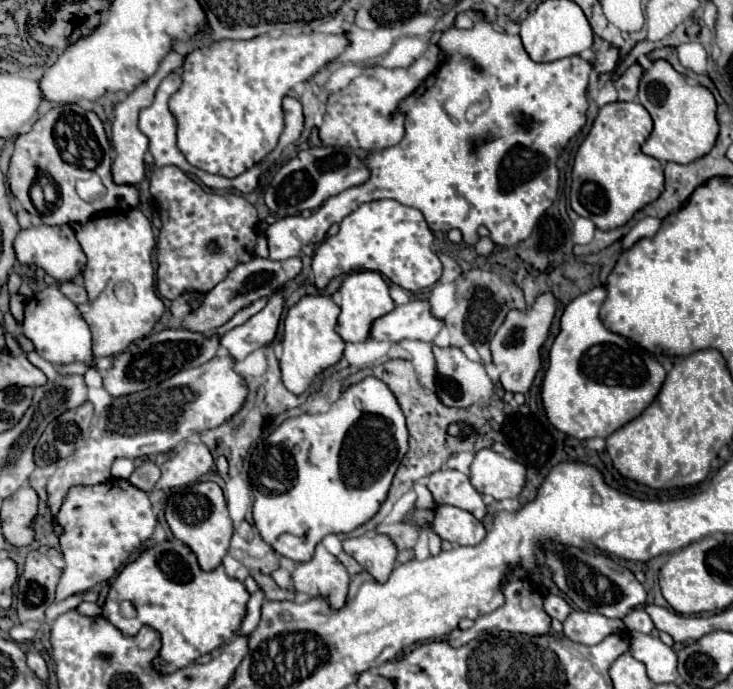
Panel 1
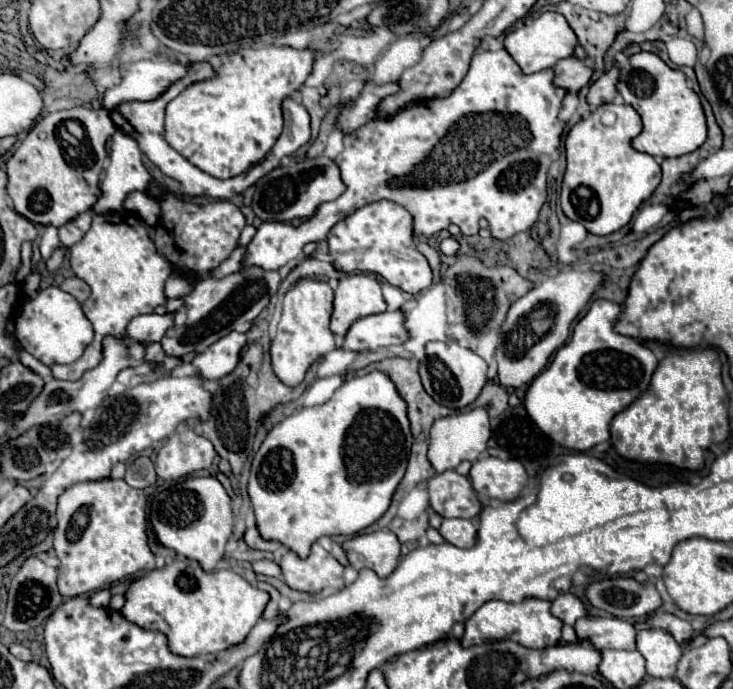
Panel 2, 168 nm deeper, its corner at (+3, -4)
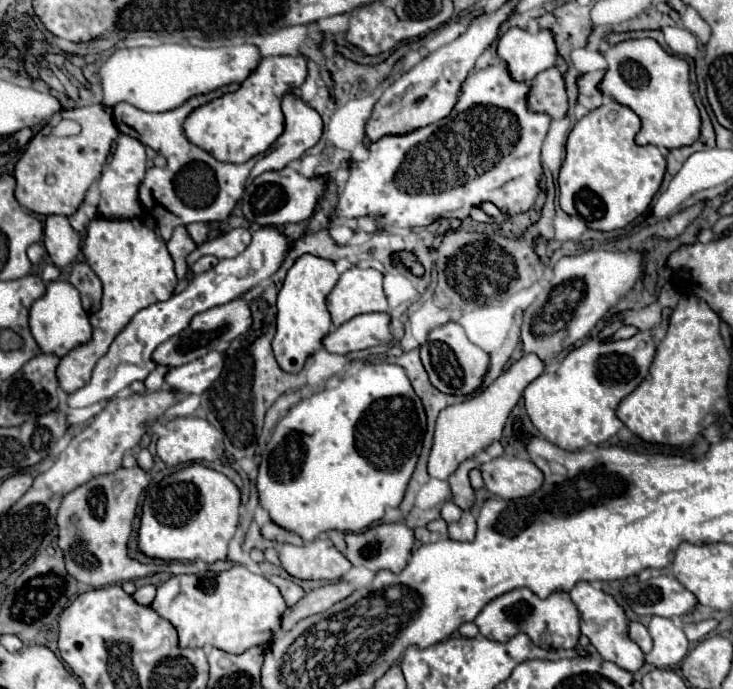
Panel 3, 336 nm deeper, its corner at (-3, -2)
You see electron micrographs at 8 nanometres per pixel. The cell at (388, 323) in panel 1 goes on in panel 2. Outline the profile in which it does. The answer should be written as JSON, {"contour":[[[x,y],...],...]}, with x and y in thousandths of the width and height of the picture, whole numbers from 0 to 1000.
{"contour":[[[547,450],[520,453],[487,464],[473,488],[468,505],[473,508],[517,508],[542,502],[558,493],[553,456]]]}

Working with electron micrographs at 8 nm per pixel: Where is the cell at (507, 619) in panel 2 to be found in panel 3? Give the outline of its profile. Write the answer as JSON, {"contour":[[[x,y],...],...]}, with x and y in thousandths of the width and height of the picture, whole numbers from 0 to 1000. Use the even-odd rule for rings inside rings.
{"contour":[[[705,853],[697,856],[675,871],[670,871],[648,897],[648,906],[653,909],[653,917],[662,926],[670,926],[675,932],[692,932],[697,929],[703,920],[714,917],[719,920],[733,938],[741,938],[746,943],[752,940],[784,940],[793,923],[790,914],[790,885],[787,877],[779,871],[776,859],[757,859],[746,868],[735,868],[733,862],[727,862],[722,853]],[[749,920],[760,920],[771,929],[760,929],[760,923],[749,923]]]}

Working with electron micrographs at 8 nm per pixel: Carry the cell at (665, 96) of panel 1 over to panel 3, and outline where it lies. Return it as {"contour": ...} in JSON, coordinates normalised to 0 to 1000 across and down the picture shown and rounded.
{"contour":[[[891,55],[850,58],[823,75],[828,102],[817,119],[823,139],[861,157],[874,171],[869,209],[894,209],[899,215],[940,212],[954,200],[954,160],[940,131],[940,96],[932,84],[910,78]]]}

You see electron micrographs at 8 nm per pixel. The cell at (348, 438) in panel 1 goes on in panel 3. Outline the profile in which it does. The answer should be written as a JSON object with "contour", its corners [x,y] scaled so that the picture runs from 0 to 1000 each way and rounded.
{"contour":[[[498,528],[457,563],[441,563],[424,578],[400,589],[375,618],[351,691],[353,729],[370,755],[389,769],[405,772],[416,787],[446,769],[490,772],[525,749],[528,737],[542,737],[566,682],[577,618],[583,618],[577,586],[566,572],[553,537],[542,528]]]}

